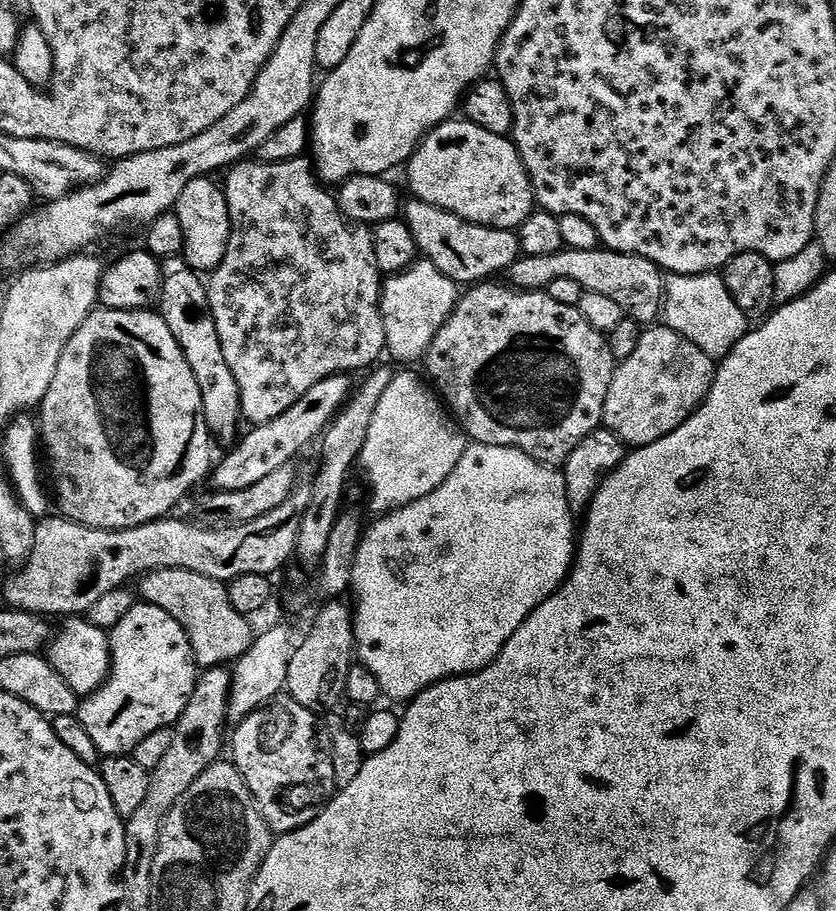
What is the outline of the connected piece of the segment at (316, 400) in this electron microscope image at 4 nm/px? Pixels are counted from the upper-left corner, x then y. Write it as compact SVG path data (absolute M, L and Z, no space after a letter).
M344 374L326 378L318 382L318 386L306 390L306 394L302 394L302 398L298 398L298 402L294 402L294 406L290 406L286 414L278 414L278 418L270 422L249 427L249 432L245 431L239 437L240 445L221 464L219 461L213 467L210 473L210 484L213 484L211 487L225 492L246 490L257 484L261 478L274 474L274 470L289 467L293 463L292 459L316 435L317 439L335 420L337 412L344 407L350 395L348 380L349 377Z

